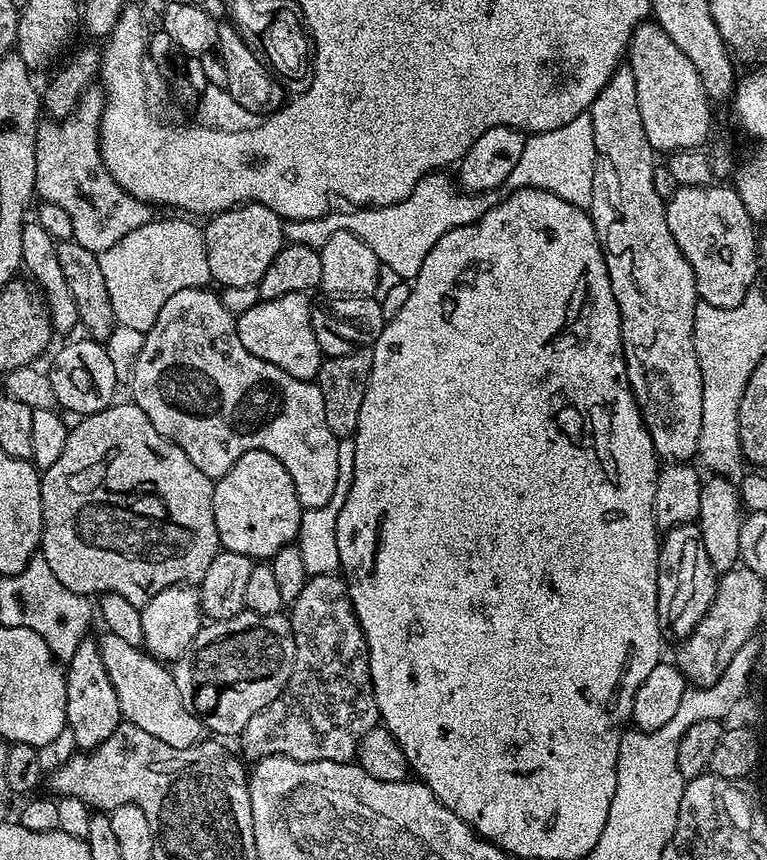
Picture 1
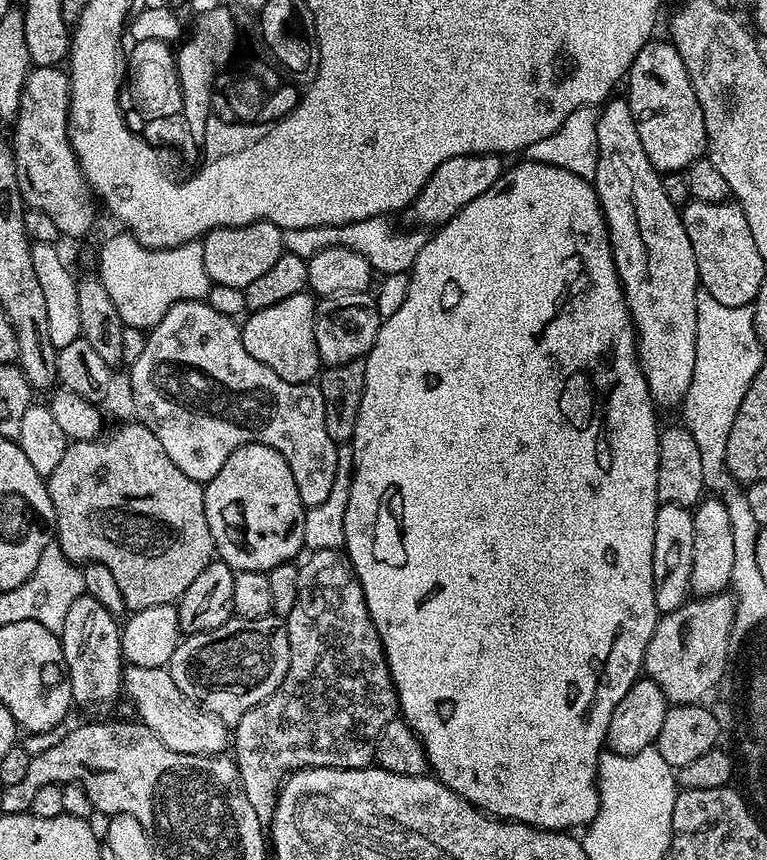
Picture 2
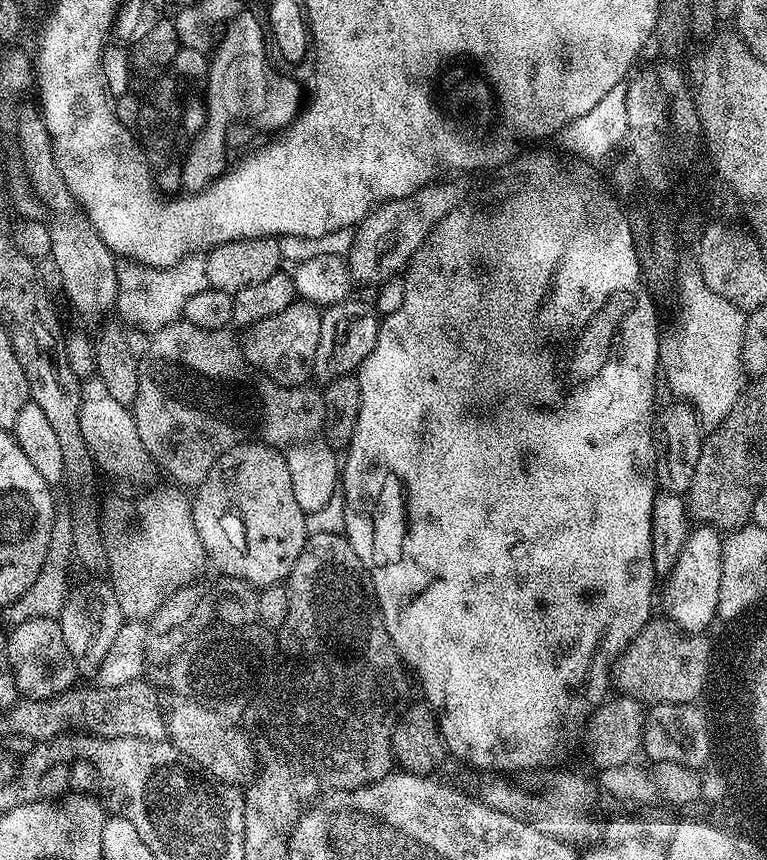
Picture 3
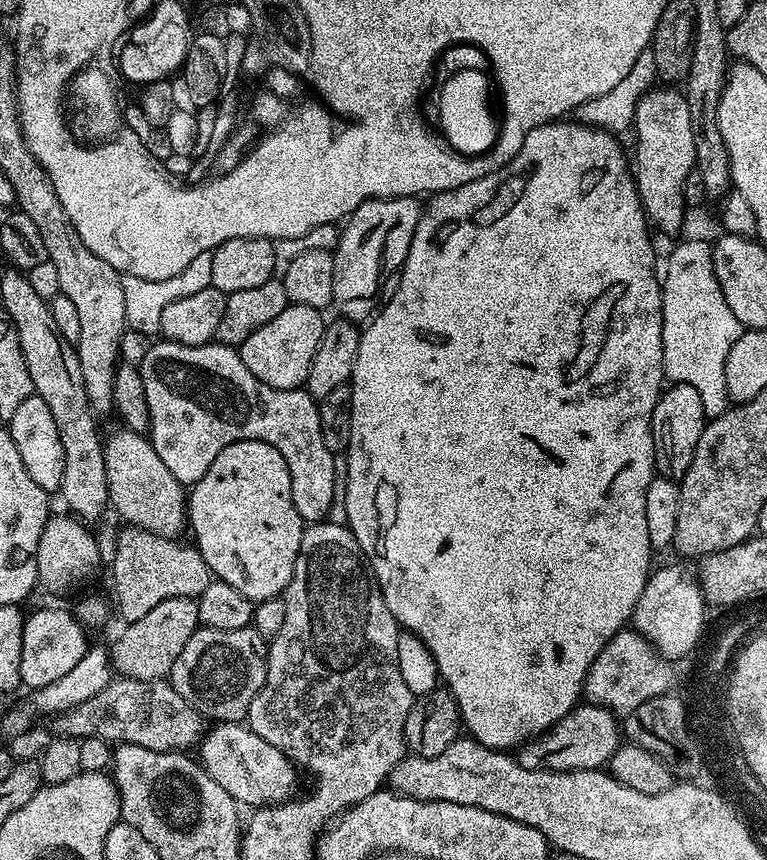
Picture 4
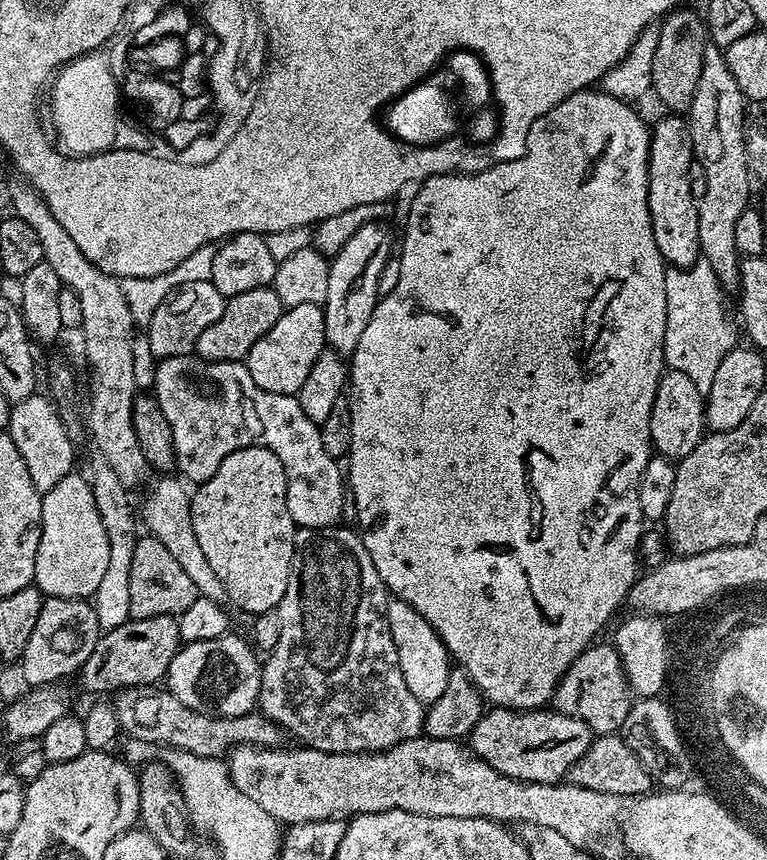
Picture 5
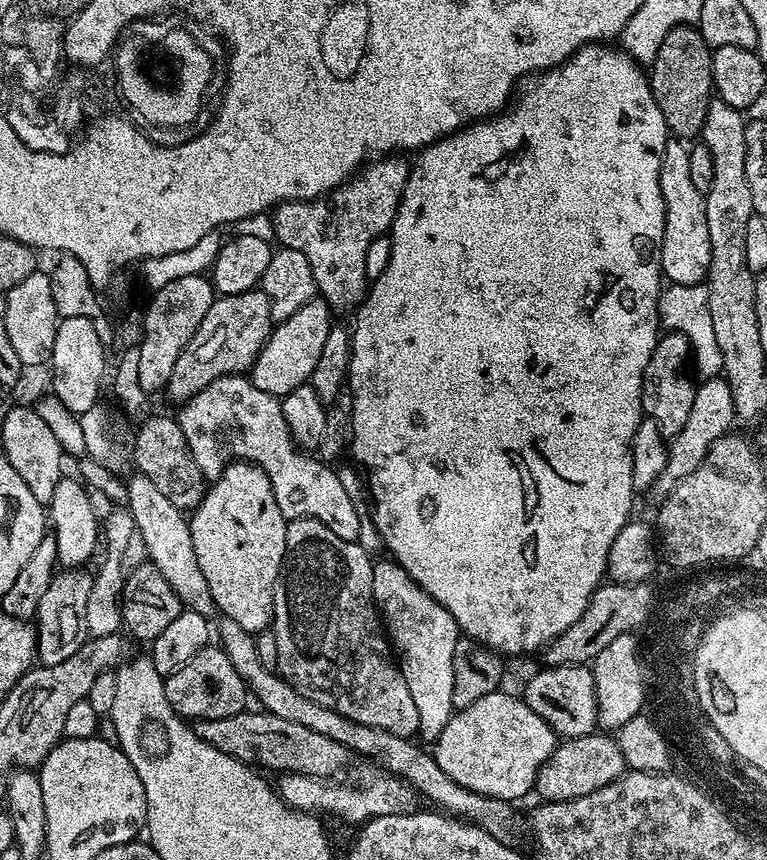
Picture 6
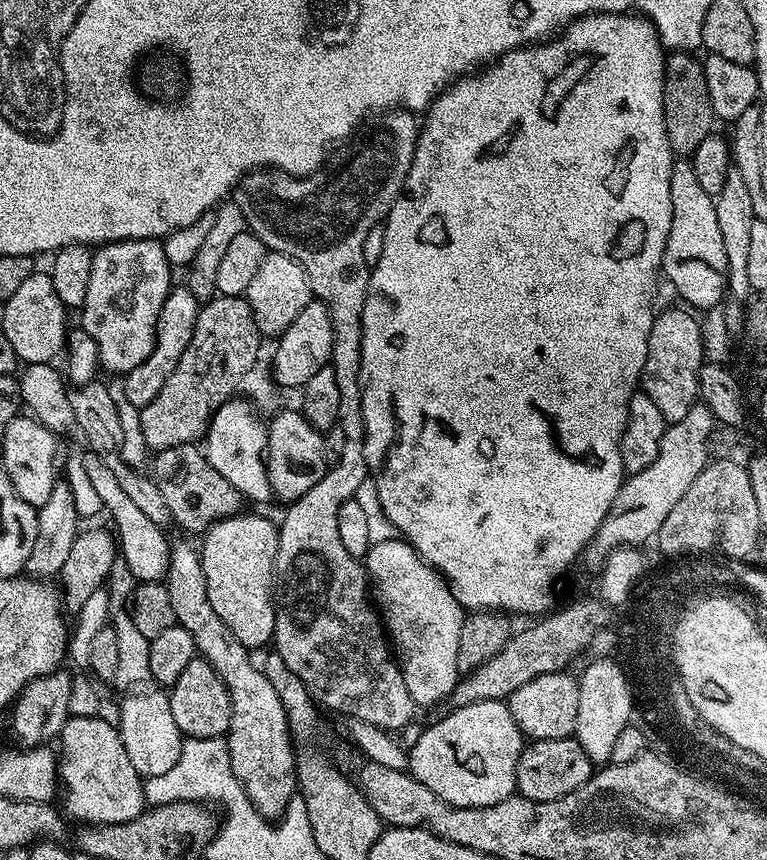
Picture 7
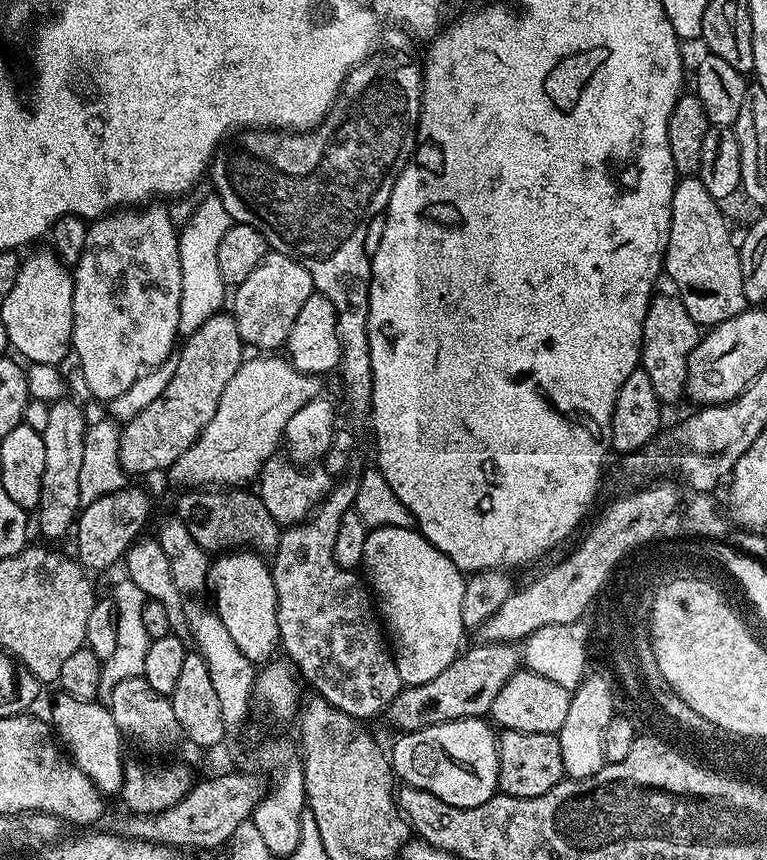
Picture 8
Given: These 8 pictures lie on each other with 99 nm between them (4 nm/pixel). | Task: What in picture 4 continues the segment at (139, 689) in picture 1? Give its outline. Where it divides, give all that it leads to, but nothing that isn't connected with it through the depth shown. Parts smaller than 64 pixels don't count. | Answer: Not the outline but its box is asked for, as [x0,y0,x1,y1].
[199,722,298,806]

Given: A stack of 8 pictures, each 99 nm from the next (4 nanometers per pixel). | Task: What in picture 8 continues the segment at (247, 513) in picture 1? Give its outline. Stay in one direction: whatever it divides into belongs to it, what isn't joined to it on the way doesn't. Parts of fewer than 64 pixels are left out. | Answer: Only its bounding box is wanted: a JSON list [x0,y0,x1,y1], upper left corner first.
[210,552,280,662]

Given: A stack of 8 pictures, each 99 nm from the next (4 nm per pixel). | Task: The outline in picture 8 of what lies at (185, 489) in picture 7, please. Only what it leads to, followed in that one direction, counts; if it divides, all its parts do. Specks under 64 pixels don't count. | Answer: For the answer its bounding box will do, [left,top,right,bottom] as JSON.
[175,490,281,554]

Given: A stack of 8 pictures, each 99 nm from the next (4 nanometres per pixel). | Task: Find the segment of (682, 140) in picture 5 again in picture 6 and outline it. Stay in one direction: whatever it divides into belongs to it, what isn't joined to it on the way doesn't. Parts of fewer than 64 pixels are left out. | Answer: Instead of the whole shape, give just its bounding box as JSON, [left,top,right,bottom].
[660,138,710,284]

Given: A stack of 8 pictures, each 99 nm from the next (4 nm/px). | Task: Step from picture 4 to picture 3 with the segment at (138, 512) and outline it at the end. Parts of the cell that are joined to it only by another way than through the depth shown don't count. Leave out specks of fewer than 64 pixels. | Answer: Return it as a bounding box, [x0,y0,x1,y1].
[80,394,154,485]

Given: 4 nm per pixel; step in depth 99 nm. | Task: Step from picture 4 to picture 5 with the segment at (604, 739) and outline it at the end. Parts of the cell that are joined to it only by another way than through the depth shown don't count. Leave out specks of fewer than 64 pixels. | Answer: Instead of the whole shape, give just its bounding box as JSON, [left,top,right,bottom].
[470,708,594,784]

